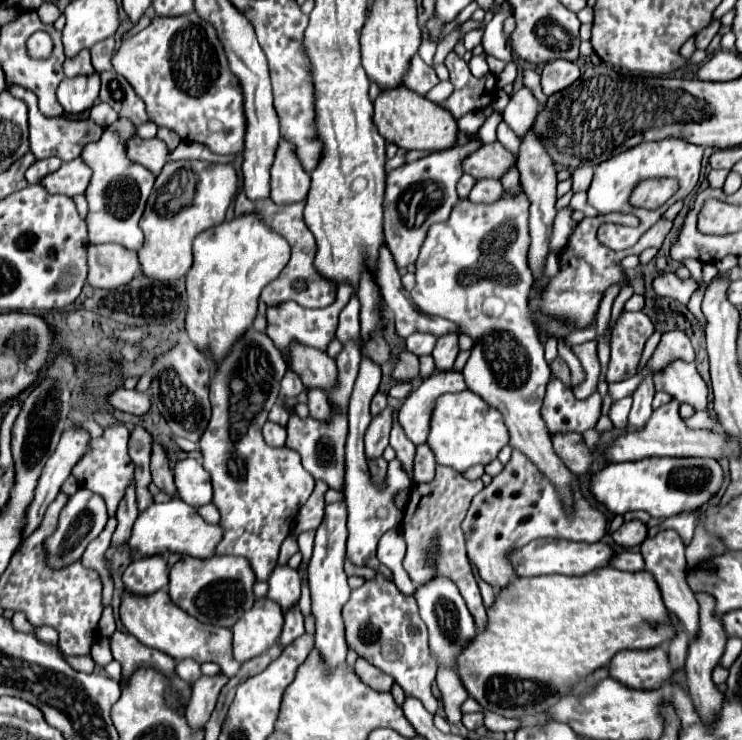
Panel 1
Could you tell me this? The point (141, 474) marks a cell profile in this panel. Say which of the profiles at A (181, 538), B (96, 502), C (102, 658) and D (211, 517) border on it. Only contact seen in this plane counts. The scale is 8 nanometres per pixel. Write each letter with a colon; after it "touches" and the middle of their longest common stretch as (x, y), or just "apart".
A: touches (147, 507)
B: apart
C: apart
D: apart

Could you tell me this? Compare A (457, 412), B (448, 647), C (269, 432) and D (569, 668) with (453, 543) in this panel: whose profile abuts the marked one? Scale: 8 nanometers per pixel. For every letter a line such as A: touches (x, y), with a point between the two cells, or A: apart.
A: touches (450, 467)
B: touches (458, 591)
C: apart
D: touches (486, 621)

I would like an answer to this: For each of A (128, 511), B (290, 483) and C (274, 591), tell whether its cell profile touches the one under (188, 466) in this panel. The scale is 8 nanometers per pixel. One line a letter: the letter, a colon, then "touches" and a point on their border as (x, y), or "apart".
A: apart
B: touches (208, 477)
C: apart

